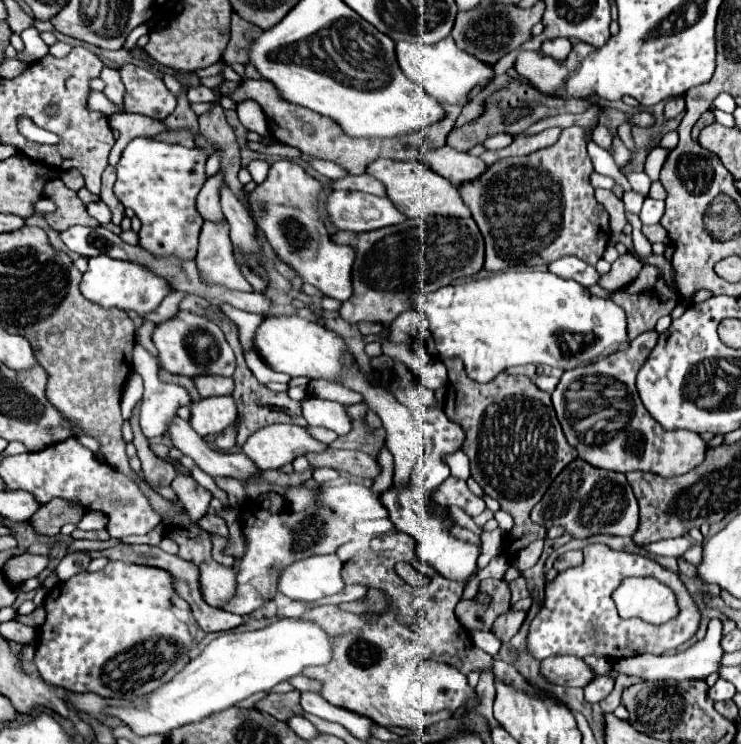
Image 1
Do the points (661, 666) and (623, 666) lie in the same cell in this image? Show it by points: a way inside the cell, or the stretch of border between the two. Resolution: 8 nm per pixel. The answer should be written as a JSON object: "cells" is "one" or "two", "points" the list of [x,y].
{"cells":"one","points":[[642,661]]}

